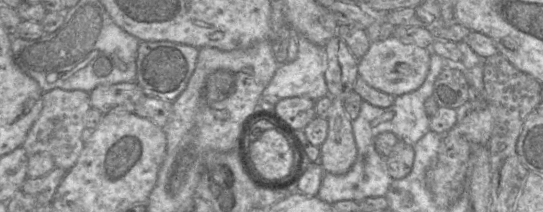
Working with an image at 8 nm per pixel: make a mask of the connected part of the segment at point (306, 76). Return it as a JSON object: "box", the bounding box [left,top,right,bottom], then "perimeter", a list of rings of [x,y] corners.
{"box":[262,34,329,105],"perimeter":[[[297,34],[297,42],[298,53],[296,59],[293,62],[279,65],[270,83],[262,92],[262,99],[272,105],[288,97],[306,96],[316,101],[329,95],[325,81],[325,71],[327,69],[325,47],[314,44],[299,34]]]}

